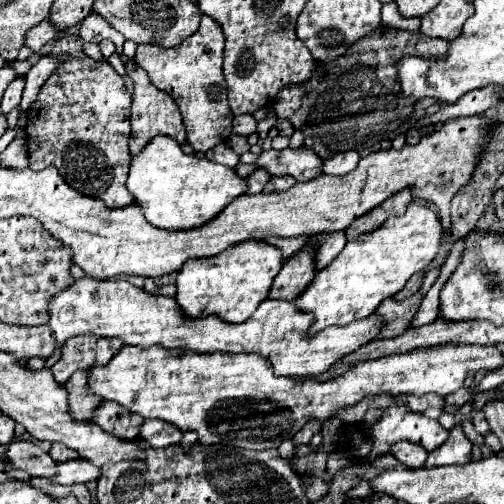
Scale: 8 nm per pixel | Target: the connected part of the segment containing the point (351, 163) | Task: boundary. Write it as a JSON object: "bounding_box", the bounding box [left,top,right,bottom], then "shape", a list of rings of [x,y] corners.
{"bounding_box":[322,150,360,174],"shape":[[[348,150],[348,152],[340,152],[328,160],[324,160],[324,166],[322,166],[322,172],[326,174],[348,174],[352,172],[356,166],[358,166],[358,160],[360,160],[360,154],[354,152],[354,150]]]}

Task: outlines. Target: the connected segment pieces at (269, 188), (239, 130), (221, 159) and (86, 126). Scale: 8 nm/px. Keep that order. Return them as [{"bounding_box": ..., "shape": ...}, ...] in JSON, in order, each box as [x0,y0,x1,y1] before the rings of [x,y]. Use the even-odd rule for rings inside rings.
[{"bounding_box":[264,176,296,194],"shape":[[[274,176],[274,178],[266,184],[264,192],[266,192],[266,194],[270,194],[270,192],[288,190],[288,188],[292,188],[294,184],[296,184],[296,180],[294,180],[294,178],[290,178],[290,176]]]},{"bounding_box":[233,114,257,137],"shape":[[[243,114],[233,118],[233,132],[248,137],[257,130],[257,121],[251,114]]]},{"bounding_box":[206,144,240,168],"shape":[[[218,144],[216,148],[206,152],[208,160],[214,160],[218,164],[224,164],[228,168],[236,168],[240,164],[240,158],[232,152],[232,148],[228,148],[228,144]]]},{"bounding_box":[24,34,136,208],"shape":[[[66,34],[64,38],[56,42],[52,56],[66,56],[66,60],[60,62],[58,70],[46,80],[46,84],[40,88],[38,100],[28,110],[28,126],[24,128],[24,132],[28,136],[32,168],[42,170],[52,164],[58,168],[60,176],[80,194],[98,198],[108,208],[124,208],[136,202],[134,196],[126,188],[128,168],[132,160],[130,150],[128,150],[132,96],[122,76],[108,62],[94,62],[80,48],[82,48],[80,36]]]}]

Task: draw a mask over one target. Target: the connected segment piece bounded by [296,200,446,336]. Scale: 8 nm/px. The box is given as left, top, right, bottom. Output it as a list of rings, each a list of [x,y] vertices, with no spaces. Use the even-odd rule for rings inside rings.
[[[412,200],[402,216],[392,216],[374,232],[348,240],[336,260],[332,260],[328,268],[316,272],[312,284],[296,298],[296,306],[302,312],[312,312],[316,316],[310,336],[328,326],[344,326],[374,314],[386,298],[392,298],[404,288],[412,274],[424,270],[436,258],[444,234],[446,228],[440,216],[418,200]]]

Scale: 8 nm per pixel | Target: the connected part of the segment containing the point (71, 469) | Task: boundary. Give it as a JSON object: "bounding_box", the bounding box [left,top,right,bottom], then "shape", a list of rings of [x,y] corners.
{"bounding_box":[52,460,100,484],"shape":[[[72,460],[72,462],[64,462],[58,464],[58,476],[52,478],[52,482],[56,484],[76,484],[76,482],[98,482],[100,478],[100,468],[94,466],[88,460]]]}

